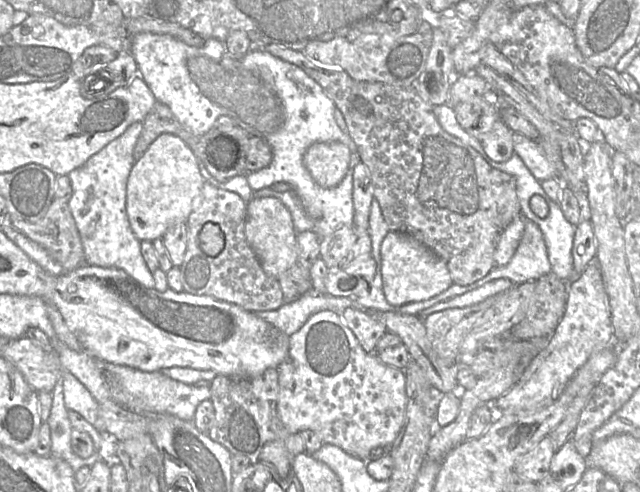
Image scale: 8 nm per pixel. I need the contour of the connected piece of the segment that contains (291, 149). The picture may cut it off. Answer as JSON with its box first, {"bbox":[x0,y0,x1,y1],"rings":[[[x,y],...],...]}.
{"bbox":[130,32,361,238],"rings":[[[143,32],[130,39],[130,54],[133,56],[138,74],[152,91],[157,102],[168,106],[179,123],[194,135],[203,135],[213,128],[221,116],[228,116],[234,125],[241,126],[265,139],[272,151],[270,164],[260,170],[240,174],[222,182],[199,164],[201,175],[213,186],[236,193],[247,203],[254,191],[270,187],[276,182],[286,182],[291,186],[301,204],[314,222],[314,231],[319,238],[332,234],[343,226],[354,224],[354,206],[352,199],[352,172],[348,171],[344,179],[333,188],[324,188],[312,178],[304,164],[304,154],[309,146],[319,142],[340,142],[346,145],[353,155],[354,164],[361,162],[356,145],[346,131],[335,121],[335,104],[321,86],[309,77],[300,67],[284,61],[264,50],[254,48],[247,52],[242,60],[234,59],[222,40],[209,38],[202,47],[189,46],[170,35]]]}

